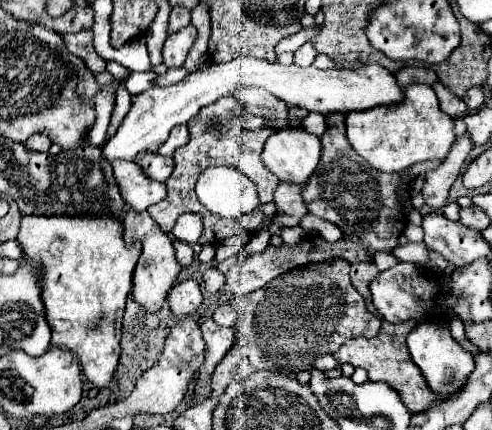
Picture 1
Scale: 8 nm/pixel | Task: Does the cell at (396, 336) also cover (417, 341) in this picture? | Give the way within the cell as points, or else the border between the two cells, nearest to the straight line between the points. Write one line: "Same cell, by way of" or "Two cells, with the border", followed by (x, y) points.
Two cells, with the border (420, 323), (407, 336), (407, 346), (412, 361), (420, 368), (428, 387), (432, 390), (433, 396), (437, 397), (437, 402)

